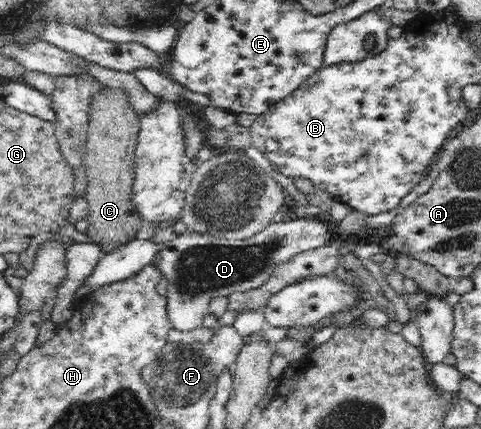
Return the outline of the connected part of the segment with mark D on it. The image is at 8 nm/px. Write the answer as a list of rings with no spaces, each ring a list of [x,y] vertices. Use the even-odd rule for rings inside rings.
[[[289,215],[286,220],[270,223],[262,232],[253,236],[252,240],[245,243],[230,241],[224,237],[210,236],[206,233],[182,233],[175,239],[167,242],[160,250],[161,261],[158,264],[162,274],[168,280],[167,311],[174,328],[187,332],[200,326],[202,316],[208,310],[208,300],[212,296],[227,295],[232,292],[246,291],[259,288],[274,274],[279,264],[287,263],[297,254],[305,250],[315,249],[330,244],[334,234],[328,224],[315,217],[298,217]]]

